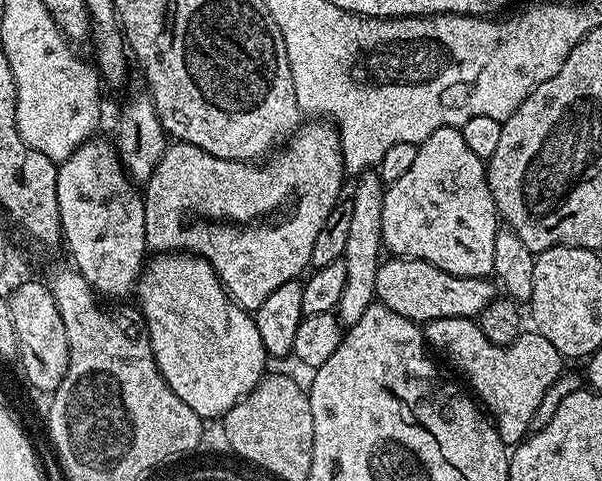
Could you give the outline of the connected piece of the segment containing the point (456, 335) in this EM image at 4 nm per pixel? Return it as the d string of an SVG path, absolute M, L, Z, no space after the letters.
M440 317L425 324L424 334L431 352L439 356L442 354L452 366L459 367L466 374L471 387L469 390L488 412L503 443L521 443L528 434L536 405L540 405L544 393L564 371L564 357L552 345L552 341L536 330L526 329L516 337L516 341L500 347L484 337L474 319L464 317Z

